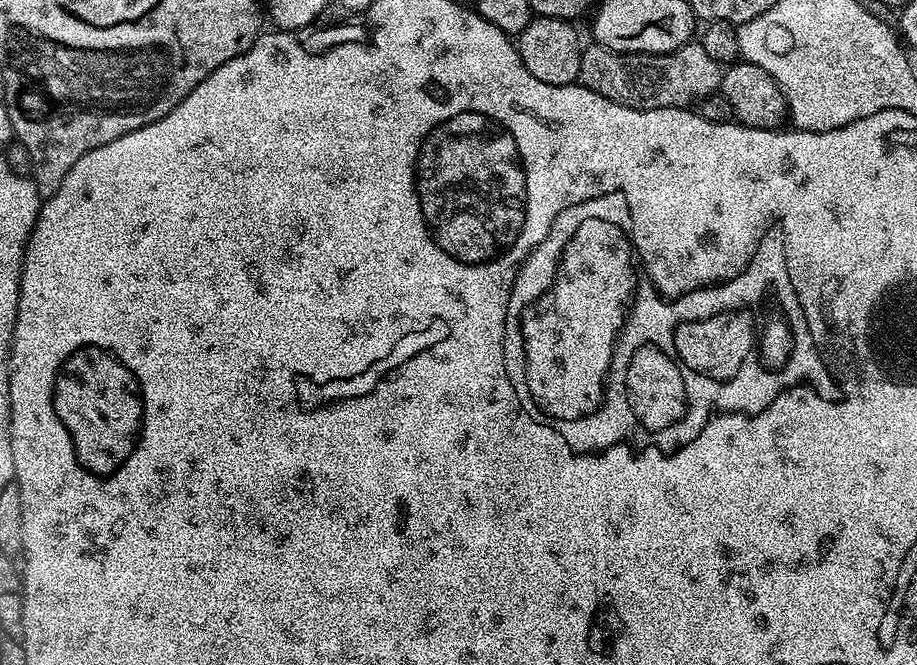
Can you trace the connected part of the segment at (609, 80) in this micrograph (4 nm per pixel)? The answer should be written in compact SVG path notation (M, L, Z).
M689 42L673 52L615 52L603 44L589 43L580 54L579 83L584 87L638 110L691 109L719 89L725 69L699 42Z

